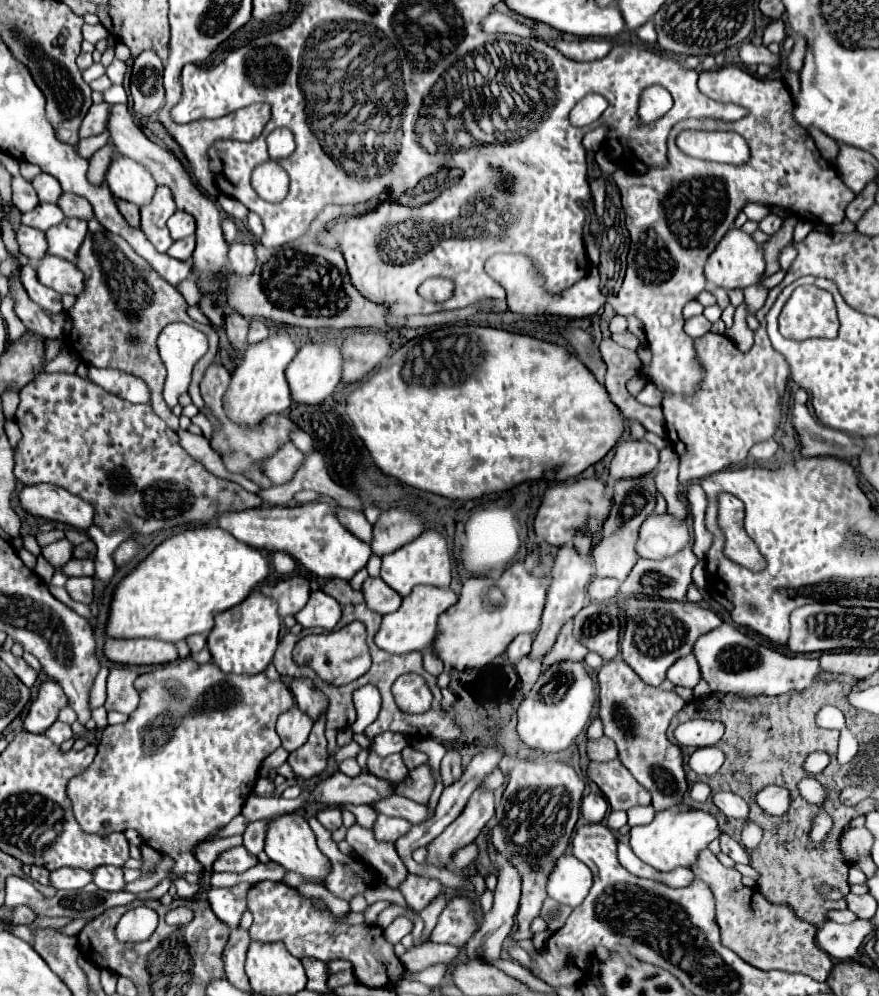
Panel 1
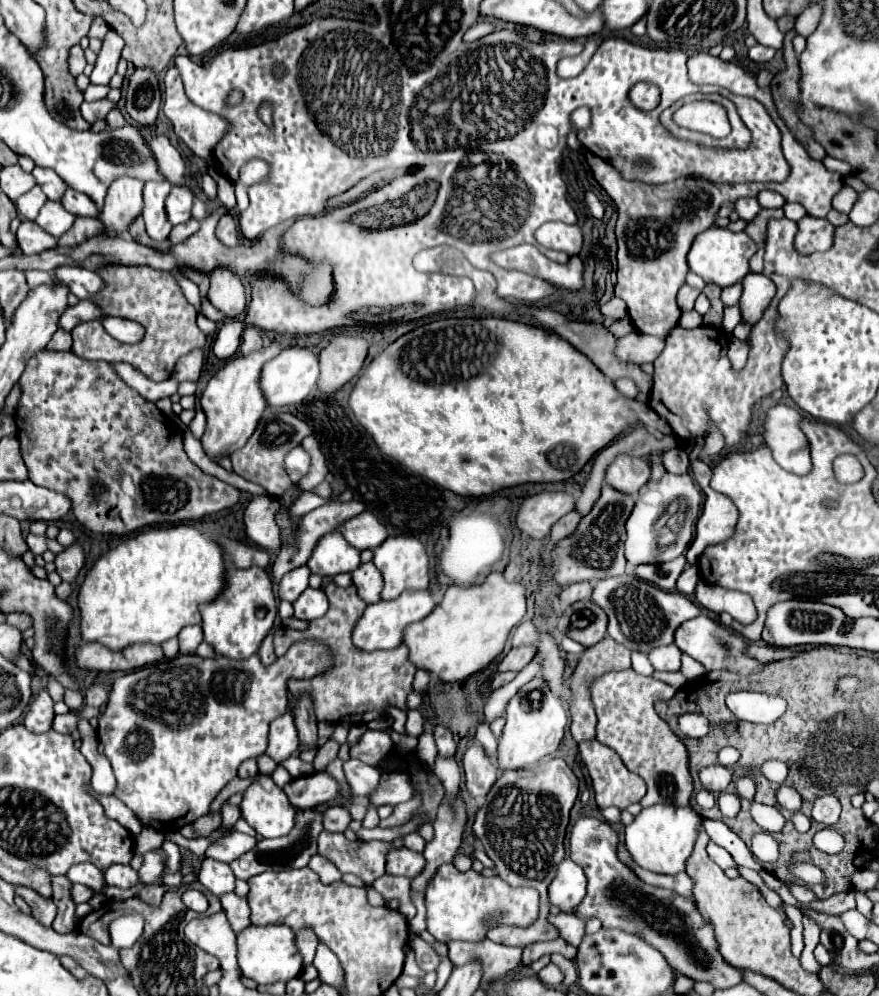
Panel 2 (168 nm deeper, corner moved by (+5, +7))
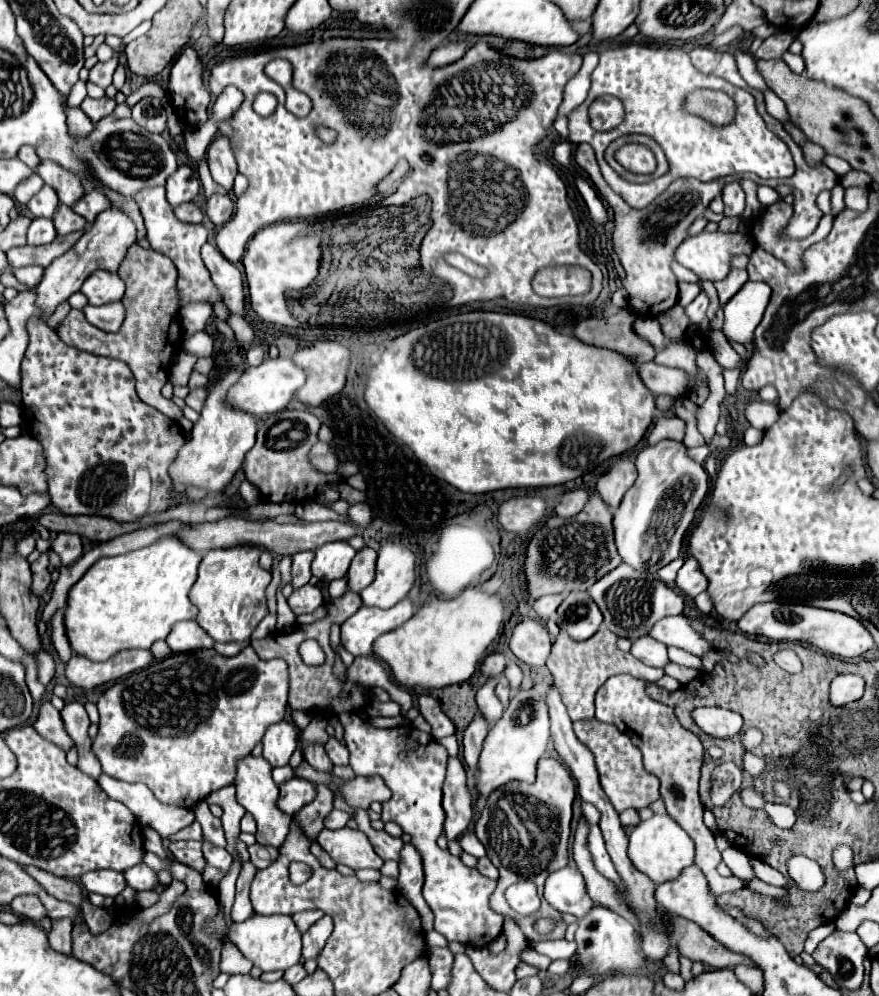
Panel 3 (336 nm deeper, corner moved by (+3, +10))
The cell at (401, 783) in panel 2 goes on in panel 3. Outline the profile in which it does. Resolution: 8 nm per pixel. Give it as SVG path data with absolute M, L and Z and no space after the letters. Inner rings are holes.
M355 776L349 784L341 786L341 794L347 804L353 808L369 810L371 802L387 802L391 798L391 790L383 784L381 776Z

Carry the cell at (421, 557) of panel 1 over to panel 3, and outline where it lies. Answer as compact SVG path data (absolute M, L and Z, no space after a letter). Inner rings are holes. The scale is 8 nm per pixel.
M387 542L379 550L377 578L361 592L365 606L391 608L415 586L415 554L401 542Z

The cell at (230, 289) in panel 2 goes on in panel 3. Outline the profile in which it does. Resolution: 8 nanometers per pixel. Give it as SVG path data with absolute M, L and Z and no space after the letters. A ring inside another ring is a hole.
M209 242L201 248L201 258L203 258L203 262L211 274L213 284L221 292L225 306L235 314L243 314L245 292L243 292L243 276L241 276L239 268L233 262L229 262L219 252L217 246L213 246Z

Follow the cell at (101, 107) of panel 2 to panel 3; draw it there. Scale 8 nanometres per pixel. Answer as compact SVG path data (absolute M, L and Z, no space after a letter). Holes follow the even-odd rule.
M87 96L87 98L83 100L83 104L81 104L81 110L91 118L91 122L97 122L97 120L105 118L107 114L111 114L115 106L117 106L115 98L103 96L103 98L95 100L95 98L89 98L89 96Z

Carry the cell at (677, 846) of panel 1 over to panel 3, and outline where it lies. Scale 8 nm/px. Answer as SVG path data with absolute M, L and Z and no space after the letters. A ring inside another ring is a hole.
M655 814L653 818L639 822L633 832L629 834L629 858L637 870L647 874L655 884L673 880L681 874L683 868L693 864L693 842L689 840L687 832L679 828L679 824L669 814Z

